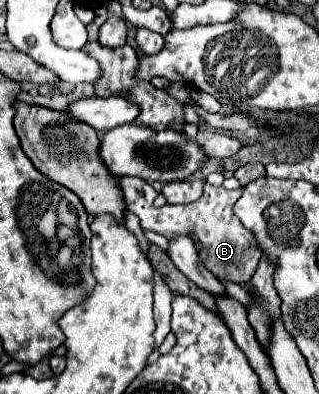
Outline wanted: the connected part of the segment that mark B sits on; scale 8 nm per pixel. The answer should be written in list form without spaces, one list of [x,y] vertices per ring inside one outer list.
[[[118,177],[116,181],[118,181],[118,187],[122,189],[126,209],[132,211],[134,215],[138,215],[144,229],[156,231],[156,233],[164,235],[166,239],[172,239],[174,235],[180,235],[180,233],[182,235],[194,233],[204,247],[198,253],[200,253],[202,263],[208,267],[208,271],[212,271],[218,279],[228,279],[232,283],[250,281],[262,253],[250,231],[248,231],[248,243],[246,243],[246,229],[244,229],[242,221],[238,217],[234,217],[234,213],[232,213],[232,207],[238,201],[238,197],[242,195],[242,189],[228,191],[224,187],[206,183],[204,195],[198,201],[188,203],[188,205],[168,205],[168,209],[156,209],[154,199],[158,193],[148,181],[138,179],[138,177]]]

